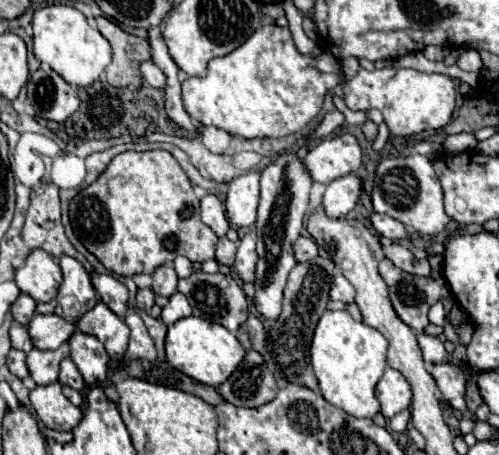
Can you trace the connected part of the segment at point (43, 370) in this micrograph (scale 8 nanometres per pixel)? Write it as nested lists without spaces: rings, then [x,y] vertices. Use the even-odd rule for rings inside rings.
[[[61,344],[57,350],[37,350],[33,348],[27,354],[27,368],[31,378],[39,386],[47,386],[59,376],[59,362],[69,356],[69,344]]]

